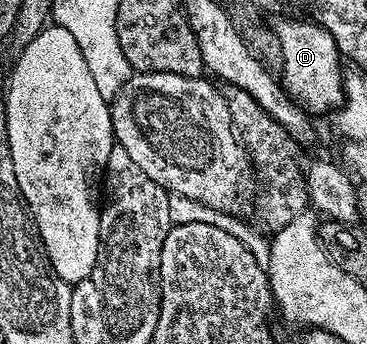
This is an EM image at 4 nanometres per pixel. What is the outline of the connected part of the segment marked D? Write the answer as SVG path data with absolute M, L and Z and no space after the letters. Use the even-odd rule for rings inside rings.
M281 19L271 27L272 34L277 36L281 46L279 75L283 80L284 90L298 107L309 113L336 112L346 101L343 66L341 67L343 56L337 50L337 43L331 33L327 33L327 29L312 21L304 22L300 23L297 19Z

